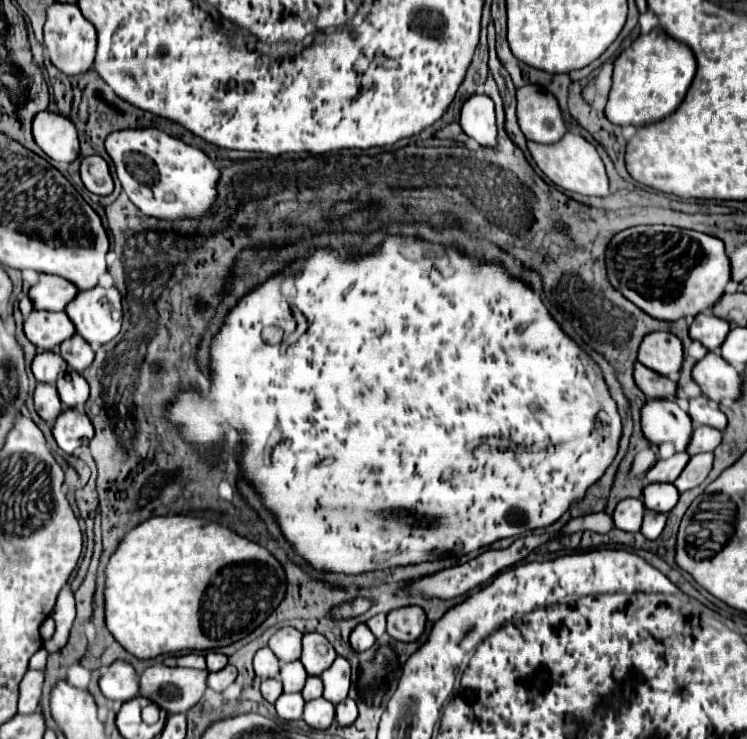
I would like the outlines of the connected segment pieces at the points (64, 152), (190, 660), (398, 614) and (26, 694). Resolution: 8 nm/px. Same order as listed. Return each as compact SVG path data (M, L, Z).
M37 113L33 119L33 137L37 145L45 151L45 155L49 155L57 163L69 165L79 157L77 129L71 119L59 113Z
M189 653L175 657L177 667L193 667L193 669L205 669L205 657L201 653Z
M417 605L399 607L387 613L387 633L397 641L415 641L425 629L425 611Z
M29 669L21 681L19 687L19 713L33 713L37 711L39 705L39 697L41 697L41 689L43 689L43 681L45 681L45 671L35 671Z

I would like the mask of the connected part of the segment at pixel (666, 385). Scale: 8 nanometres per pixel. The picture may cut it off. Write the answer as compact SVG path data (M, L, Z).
M635 361L635 371L633 371L633 379L637 383L637 387L645 393L647 399L659 399L659 397L667 397L669 393L675 395L677 385L667 379L661 377L659 373L653 373L651 369L647 369L645 365L641 365L639 361Z

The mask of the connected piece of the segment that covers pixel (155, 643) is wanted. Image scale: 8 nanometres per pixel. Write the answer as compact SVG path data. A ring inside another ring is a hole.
M187 515L151 517L125 535L125 539L119 543L117 553L111 557L111 561L107 565L107 587L105 587L107 629L111 631L115 641L119 641L129 653L133 653L139 659L153 659L157 655L179 653L183 649L187 649L187 651L209 651L215 647L231 645L231 643L247 637L253 629L257 629L277 609L277 605L283 601L285 589L287 589L287 577L285 577L283 565L265 547L249 541L247 537L241 537L235 531L231 531L219 523L197 519L197 517L187 517Z

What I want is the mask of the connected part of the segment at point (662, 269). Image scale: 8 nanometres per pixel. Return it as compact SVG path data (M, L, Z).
M637 225L615 233L605 249L609 283L655 319L677 321L709 311L731 279L725 247L717 237L669 227Z

